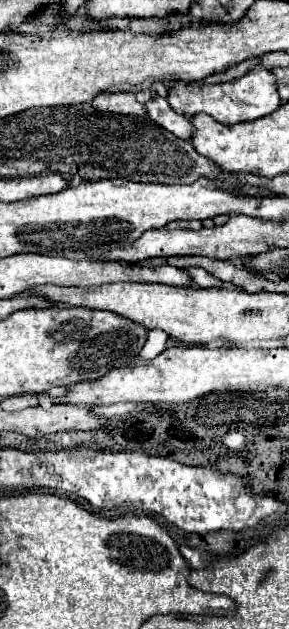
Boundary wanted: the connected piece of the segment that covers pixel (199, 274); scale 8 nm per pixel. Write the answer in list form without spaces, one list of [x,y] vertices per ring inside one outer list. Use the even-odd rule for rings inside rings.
[[[190,267],[186,269],[188,275],[190,275],[190,285],[192,287],[234,287],[234,285],[228,285],[228,283],[222,283],[220,279],[212,277],[206,269],[198,269],[198,267]]]

